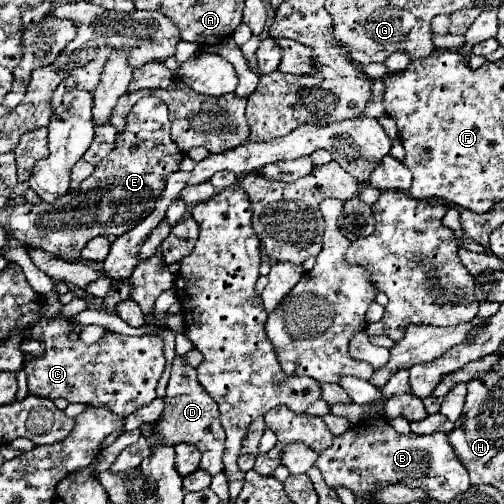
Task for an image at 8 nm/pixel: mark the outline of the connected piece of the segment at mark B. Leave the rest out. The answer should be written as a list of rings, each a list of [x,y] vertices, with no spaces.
[[[382,416],[362,420],[356,428],[336,436],[334,444],[318,456],[316,466],[322,470],[322,476],[330,488],[340,484],[354,494],[370,494],[378,488],[402,482],[410,488],[422,488],[428,498],[450,502],[470,486],[468,472],[456,458],[446,434],[398,434],[388,422],[384,422]]]

